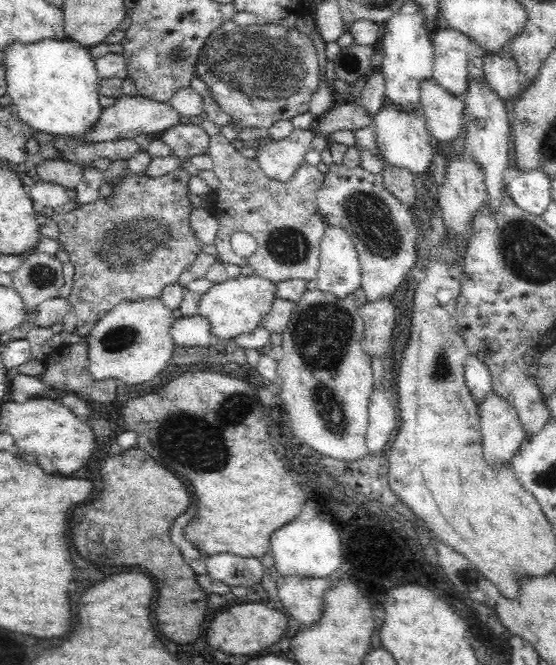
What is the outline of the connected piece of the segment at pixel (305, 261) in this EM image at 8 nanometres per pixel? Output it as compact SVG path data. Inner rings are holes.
M221 133L209 137L208 156L212 159L212 170L218 178L218 187L211 192L210 213L218 220L219 230L215 238L217 258L223 263L236 266L252 266L256 275L268 279L274 284L288 279L303 279L310 281L315 279L318 272L320 257L320 240L323 237L326 223L316 210L316 190L323 181L323 174L316 166L302 163L292 174L288 182L280 182L268 178L256 159L247 159L239 154ZM237 232L252 234L258 243L256 252L248 258L240 257L234 253L230 237Z

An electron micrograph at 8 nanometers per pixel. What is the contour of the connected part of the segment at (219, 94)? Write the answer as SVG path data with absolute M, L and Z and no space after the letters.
M230 21L224 22L220 28L213 30L208 36L207 41L204 42L203 50L199 53L199 58L195 64L195 76L205 82L209 95L217 102L220 108L230 115L234 122L240 122L242 126L250 128L270 128L272 122L276 120L291 120L297 114L308 112L309 104L312 100L313 94L318 90L320 82L320 72L318 72L318 54L316 49L310 42L308 36L302 36L302 33L296 32L296 29L287 29L286 27L265 25L251 25L251 26L236 26Z

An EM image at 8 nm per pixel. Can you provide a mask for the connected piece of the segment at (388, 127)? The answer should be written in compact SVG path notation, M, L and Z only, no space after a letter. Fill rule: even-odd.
M384 100L384 104L373 115L377 147L390 166L405 168L411 174L424 174L432 160L431 134L427 131L422 111L401 112Z

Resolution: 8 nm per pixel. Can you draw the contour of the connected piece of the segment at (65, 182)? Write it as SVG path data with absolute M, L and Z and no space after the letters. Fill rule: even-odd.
M58 158L36 159L35 171L40 181L57 182L68 190L75 190L82 180L82 168Z

